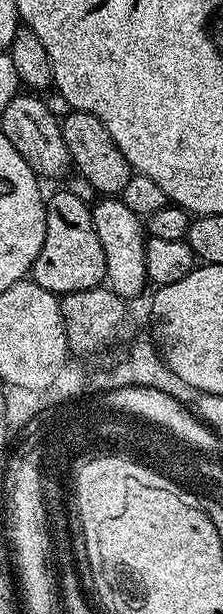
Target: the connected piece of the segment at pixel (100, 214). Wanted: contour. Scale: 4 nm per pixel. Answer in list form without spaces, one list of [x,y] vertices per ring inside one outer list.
[[[103,196],[91,206],[91,219],[97,228],[97,240],[105,248],[106,285],[125,300],[132,300],[148,285],[145,272],[145,248],[148,235],[144,229],[144,219],[125,208],[122,197]]]

